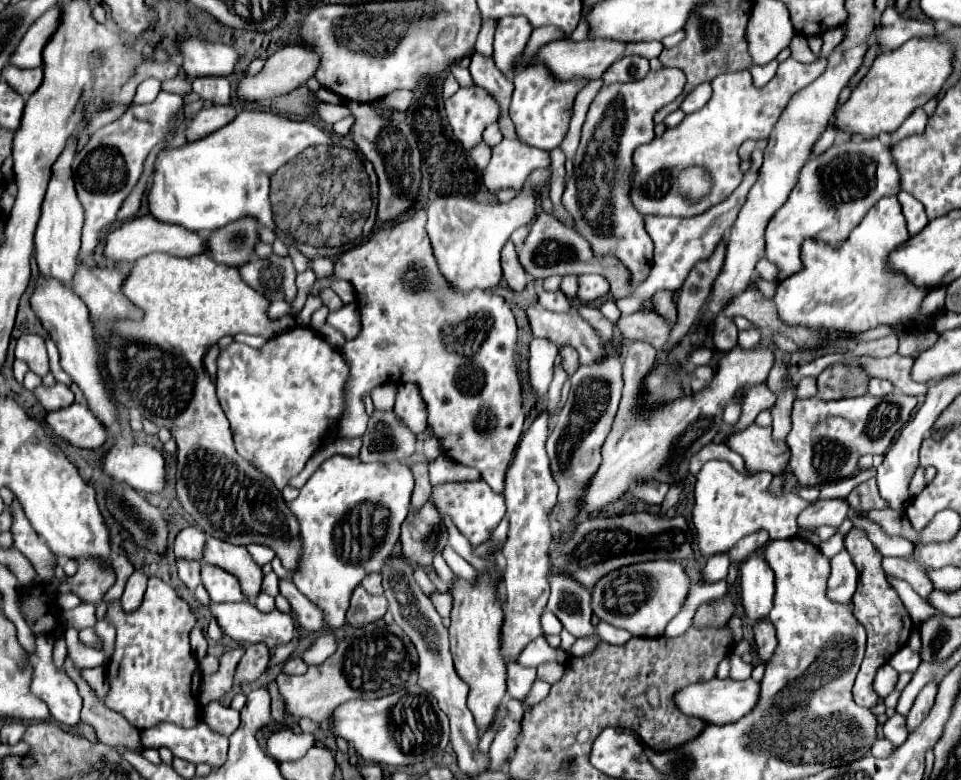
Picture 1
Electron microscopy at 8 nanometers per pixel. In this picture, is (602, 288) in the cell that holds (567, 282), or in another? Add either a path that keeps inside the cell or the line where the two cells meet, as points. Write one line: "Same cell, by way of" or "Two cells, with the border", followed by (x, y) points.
Two cells, with the border (576, 300), (579, 289), (577, 276)

